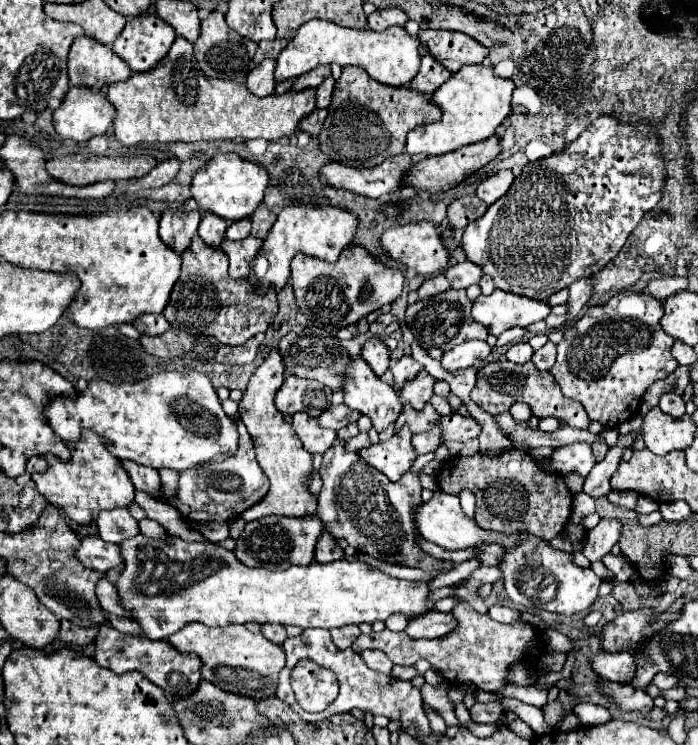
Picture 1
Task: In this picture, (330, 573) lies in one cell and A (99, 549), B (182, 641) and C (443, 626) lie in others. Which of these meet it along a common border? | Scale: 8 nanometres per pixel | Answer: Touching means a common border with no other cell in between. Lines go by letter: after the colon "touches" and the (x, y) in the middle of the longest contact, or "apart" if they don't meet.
A: touches (120, 554)
B: touches (205, 625)
C: touches (418, 615)

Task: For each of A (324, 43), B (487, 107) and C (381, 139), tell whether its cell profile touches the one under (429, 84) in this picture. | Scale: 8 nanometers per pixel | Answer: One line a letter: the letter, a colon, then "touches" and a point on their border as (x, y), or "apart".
A: touches (419, 66)
B: touches (442, 83)
C: touches (418, 91)

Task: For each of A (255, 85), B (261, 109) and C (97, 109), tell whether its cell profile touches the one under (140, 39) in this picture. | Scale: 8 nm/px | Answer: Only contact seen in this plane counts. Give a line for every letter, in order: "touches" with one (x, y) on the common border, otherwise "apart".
A: apart
B: touches (159, 60)
C: apart

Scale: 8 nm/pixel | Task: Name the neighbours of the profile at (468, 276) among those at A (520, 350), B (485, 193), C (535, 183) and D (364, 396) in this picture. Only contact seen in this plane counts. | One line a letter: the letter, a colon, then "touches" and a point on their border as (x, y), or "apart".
A: apart
B: apart
C: touches (477, 265)
D: apart

